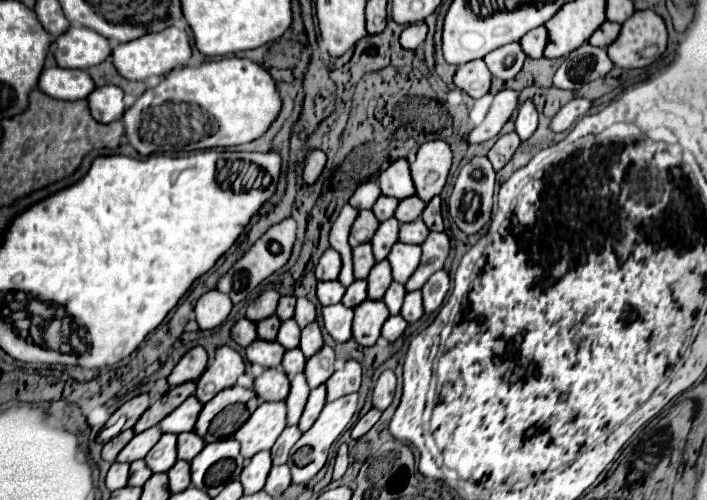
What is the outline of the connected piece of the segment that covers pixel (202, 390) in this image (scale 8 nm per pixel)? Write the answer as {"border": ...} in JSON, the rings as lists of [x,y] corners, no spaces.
{"border":[[[222,346],[216,352],[216,358],[210,360],[210,368],[202,374],[202,378],[196,382],[196,398],[206,404],[212,400],[220,390],[230,388],[236,384],[238,376],[242,376],[246,370],[244,358],[240,352],[236,352],[230,346]]]}

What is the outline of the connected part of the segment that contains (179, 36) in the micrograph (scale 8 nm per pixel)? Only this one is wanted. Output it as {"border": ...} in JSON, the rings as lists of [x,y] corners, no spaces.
{"border":[[[170,26],[158,34],[146,34],[138,40],[132,40],[126,44],[116,44],[110,60],[114,62],[120,76],[124,76],[128,80],[146,80],[152,76],[162,76],[162,74],[174,70],[176,66],[184,66],[192,58],[192,48],[194,48],[192,36],[182,28]]]}

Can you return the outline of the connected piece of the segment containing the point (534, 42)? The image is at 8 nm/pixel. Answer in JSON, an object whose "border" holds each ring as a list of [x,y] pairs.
{"border":[[[542,26],[542,28],[534,28],[534,32],[528,32],[522,40],[520,40],[524,52],[530,56],[530,58],[542,58],[544,54],[544,48],[548,44],[548,30]]]}

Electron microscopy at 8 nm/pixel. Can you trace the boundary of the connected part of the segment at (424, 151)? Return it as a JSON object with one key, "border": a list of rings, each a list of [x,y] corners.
{"border":[[[432,140],[420,146],[416,160],[410,164],[416,196],[430,202],[446,184],[452,166],[452,150],[444,140]]]}

